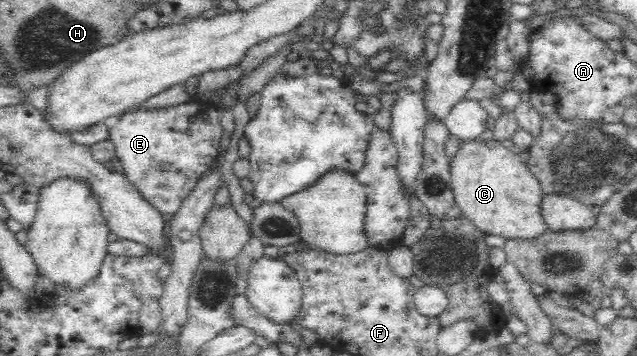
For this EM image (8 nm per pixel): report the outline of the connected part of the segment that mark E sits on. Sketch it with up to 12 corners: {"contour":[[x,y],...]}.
{"contour":[[197,97],[115,118],[123,175],[173,215],[219,154]]}

